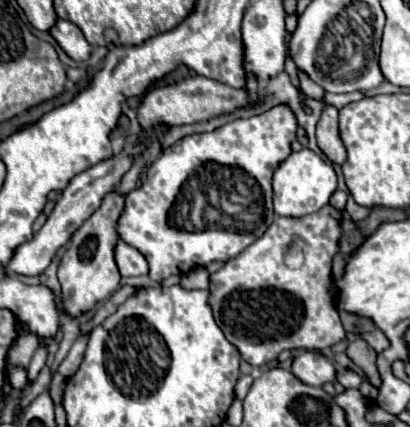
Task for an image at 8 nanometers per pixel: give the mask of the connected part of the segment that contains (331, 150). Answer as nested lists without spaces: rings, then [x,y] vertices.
[[[328,107],[322,119],[318,121],[316,137],[318,137],[318,147],[332,163],[342,165],[346,161],[346,147],[338,131],[338,111],[334,107]]]

